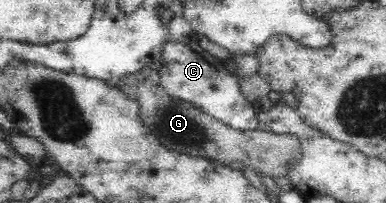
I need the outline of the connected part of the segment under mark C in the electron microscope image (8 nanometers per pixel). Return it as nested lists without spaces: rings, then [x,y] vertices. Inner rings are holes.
[[[196,41],[166,42],[158,60],[157,73],[160,84],[171,97],[189,102],[231,129],[239,131],[259,129],[258,109],[243,97],[238,79],[227,71],[224,61],[200,49]]]

